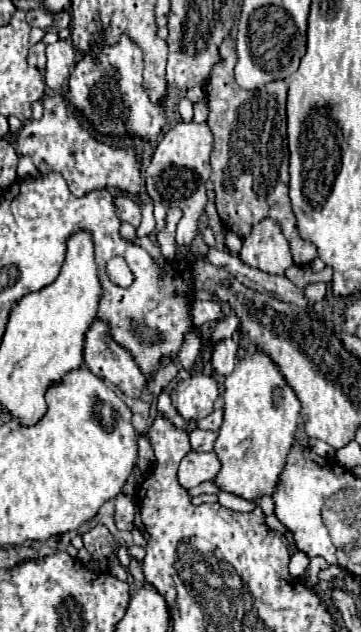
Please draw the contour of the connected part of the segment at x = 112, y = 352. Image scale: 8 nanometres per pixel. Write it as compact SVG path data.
M95 320L93 322L93 326L89 328L87 338L85 338L85 364L87 364L87 368L95 376L99 376L99 378L107 380L109 384L117 386L125 396L139 398L141 392L143 392L143 388L145 388L145 384L147 384L147 376L135 364L135 360L131 358L131 352L127 348L115 344L115 340L111 338L109 330L111 328L109 328L107 322L103 322L103 320Z

